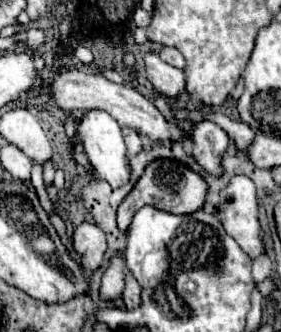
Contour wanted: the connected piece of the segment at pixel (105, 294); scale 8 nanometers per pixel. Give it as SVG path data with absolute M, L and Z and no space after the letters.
M115 255L101 281L101 299L121 297L123 279L125 279L125 259L123 255Z

